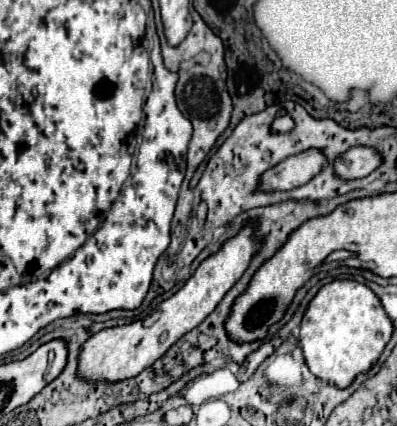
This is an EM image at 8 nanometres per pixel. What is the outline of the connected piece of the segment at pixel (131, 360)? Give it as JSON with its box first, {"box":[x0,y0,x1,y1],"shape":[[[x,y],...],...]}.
{"box":[76,225,256,383],"shape":[[[246,225],[236,237],[228,239],[218,253],[202,261],[196,273],[184,283],[184,287],[178,293],[174,293],[172,297],[168,297],[166,301],[158,305],[160,319],[154,325],[144,327],[142,321],[134,321],[130,325],[102,329],[96,335],[92,335],[80,349],[76,377],[82,381],[92,381],[92,383],[98,383],[98,381],[118,383],[118,381],[136,377],[138,373],[148,369],[184,333],[198,327],[216,309],[220,299],[230,291],[230,287],[246,271],[252,259],[252,251],[256,251],[256,243],[252,243],[252,225]]]}

